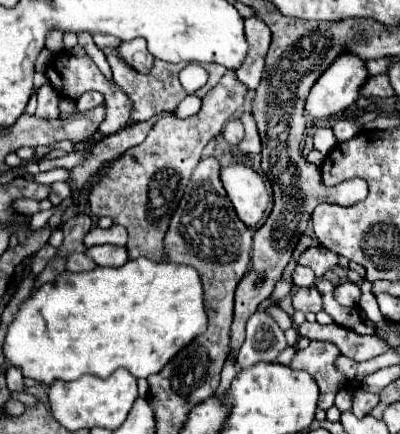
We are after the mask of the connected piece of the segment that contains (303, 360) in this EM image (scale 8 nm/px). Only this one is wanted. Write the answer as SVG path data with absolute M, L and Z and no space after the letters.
M310 341L310 345L306 349L296 351L294 359L290 361L290 369L308 371L316 379L320 387L318 409L324 411L332 407L336 393L350 383L334 366L334 360L339 355L339 349L328 341Z

